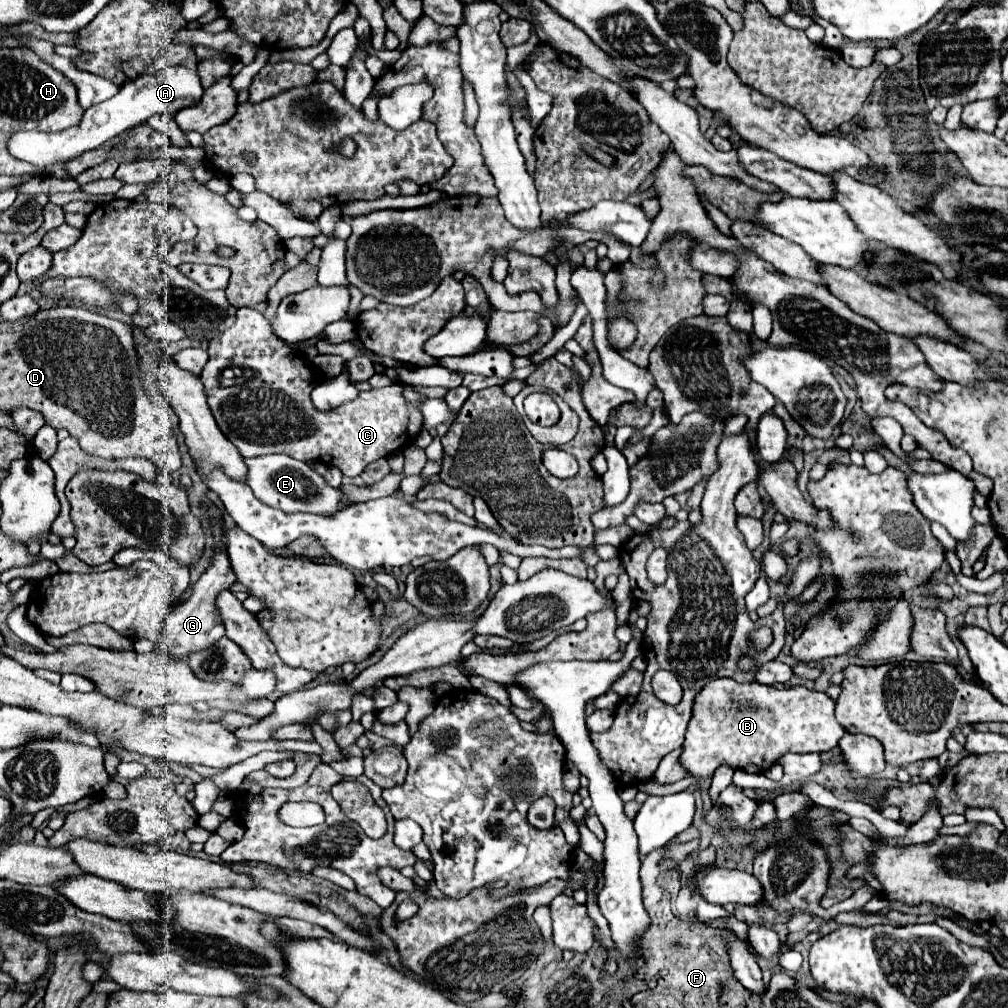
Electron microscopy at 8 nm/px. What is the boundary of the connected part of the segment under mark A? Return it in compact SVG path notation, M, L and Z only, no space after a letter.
M171 66L165 70L159 70L155 74L141 74L135 80L127 82L115 98L109 98L97 106L91 106L85 110L81 122L77 126L71 126L63 132L27 132L19 130L11 134L7 142L7 150L11 156L25 160L37 168L37 172L31 172L29 176L35 178L41 174L41 168L53 166L57 162L67 162L81 156L87 150L95 150L107 140L119 136L127 128L145 124L147 118L153 114L177 114L179 110L193 106L203 96L203 86L197 70L189 70L185 66Z

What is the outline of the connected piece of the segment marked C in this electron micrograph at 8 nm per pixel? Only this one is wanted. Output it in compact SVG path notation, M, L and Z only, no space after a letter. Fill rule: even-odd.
M237 310L235 326L229 330L233 332L233 342L227 338L215 338L215 342L209 344L209 362L201 372L207 404L217 426L245 458L287 454L305 462L313 460L333 464L345 476L355 478L367 464L389 456L415 440L423 426L419 406L425 396L415 394L413 386L407 384L361 392L357 400L321 412L321 416L311 416L311 410L295 410L295 402L311 402L311 390L323 378L317 368L311 368L305 356L295 350L295 380L289 388L283 386L281 390L281 384L275 384L273 380L275 348L281 346L281 340L277 340L273 330L261 322L267 320L257 310ZM259 350L267 350L263 352L265 356ZM267 368L271 370L271 388Z

